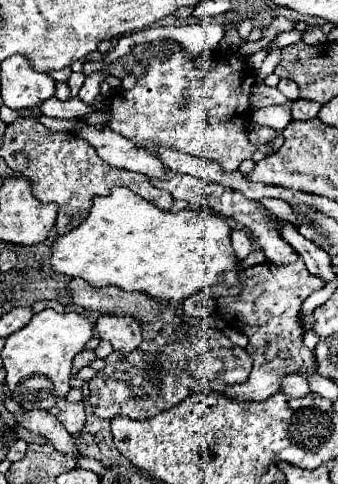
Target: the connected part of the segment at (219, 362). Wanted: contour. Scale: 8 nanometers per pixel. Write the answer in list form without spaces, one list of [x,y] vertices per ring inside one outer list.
[[[72,278],[68,290],[70,290],[70,300],[82,308],[88,308],[88,310],[110,310],[112,314],[124,312],[124,310],[150,310],[150,324],[146,324],[146,328],[142,330],[144,340],[142,340],[140,348],[130,352],[130,354],[112,352],[104,360],[104,368],[100,372],[96,372],[96,376],[88,382],[90,384],[88,402],[90,402],[94,414],[100,418],[112,420],[118,416],[126,416],[132,420],[148,420],[148,418],[156,416],[158,412],[170,410],[172,406],[176,406],[178,402],[182,402],[190,394],[224,392],[226,386],[242,384],[242,382],[246,382],[246,378],[252,370],[252,358],[248,356],[248,352],[244,348],[234,346],[222,334],[222,330],[216,330],[210,326],[190,326],[178,314],[174,314],[170,306],[166,306],[166,304],[162,304],[162,302],[158,302],[158,300],[154,300],[142,292],[124,292],[120,288],[114,288],[114,286],[94,288],[82,278]]]

